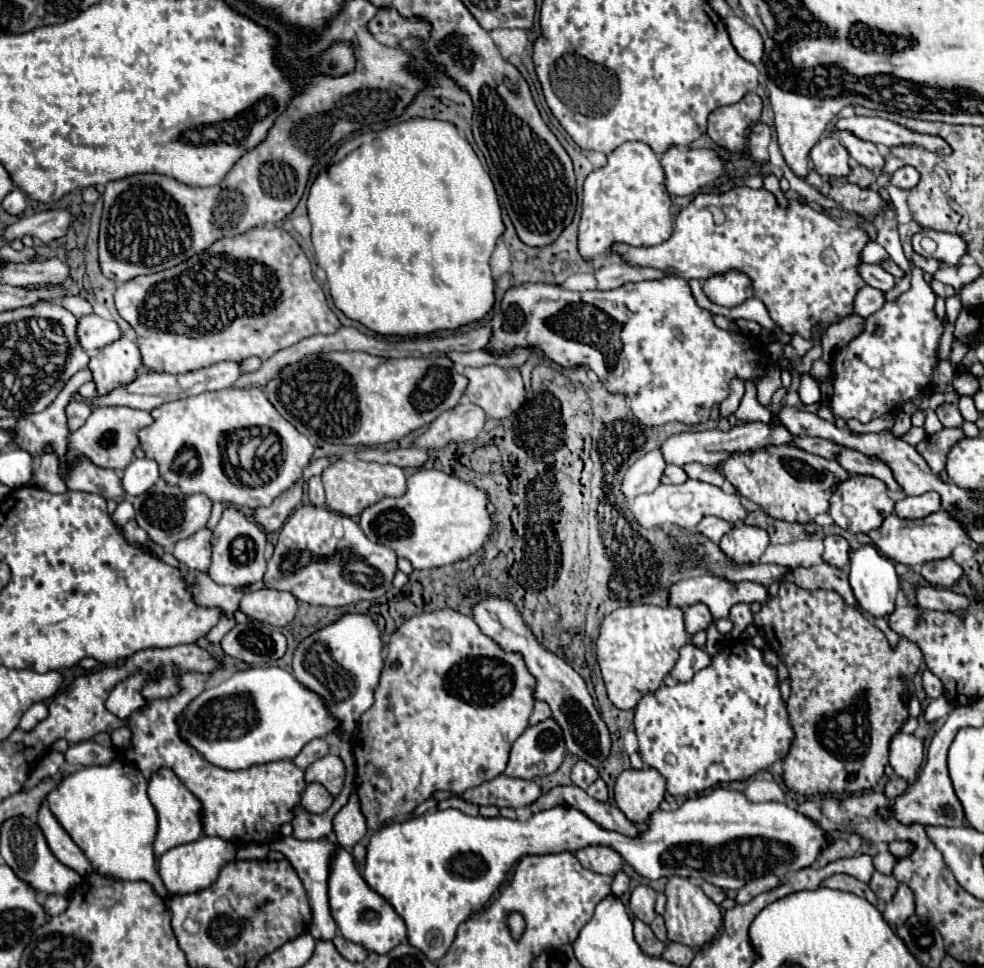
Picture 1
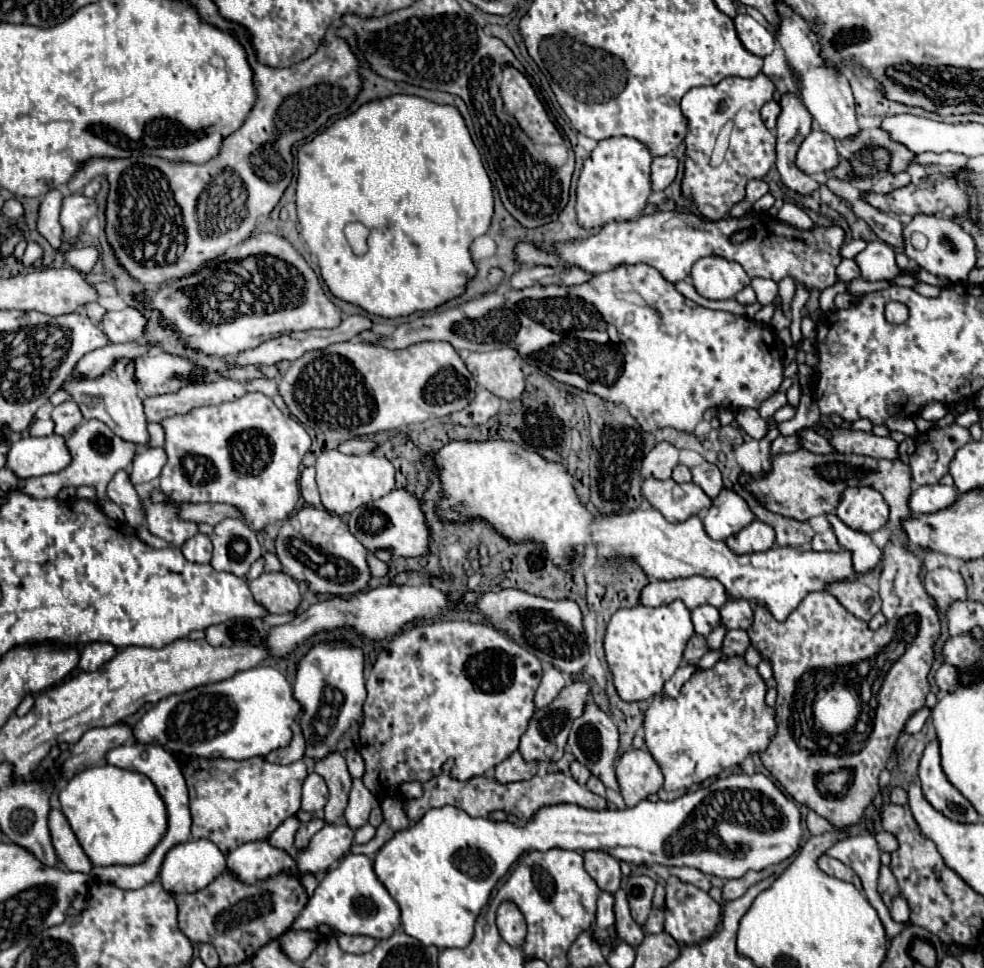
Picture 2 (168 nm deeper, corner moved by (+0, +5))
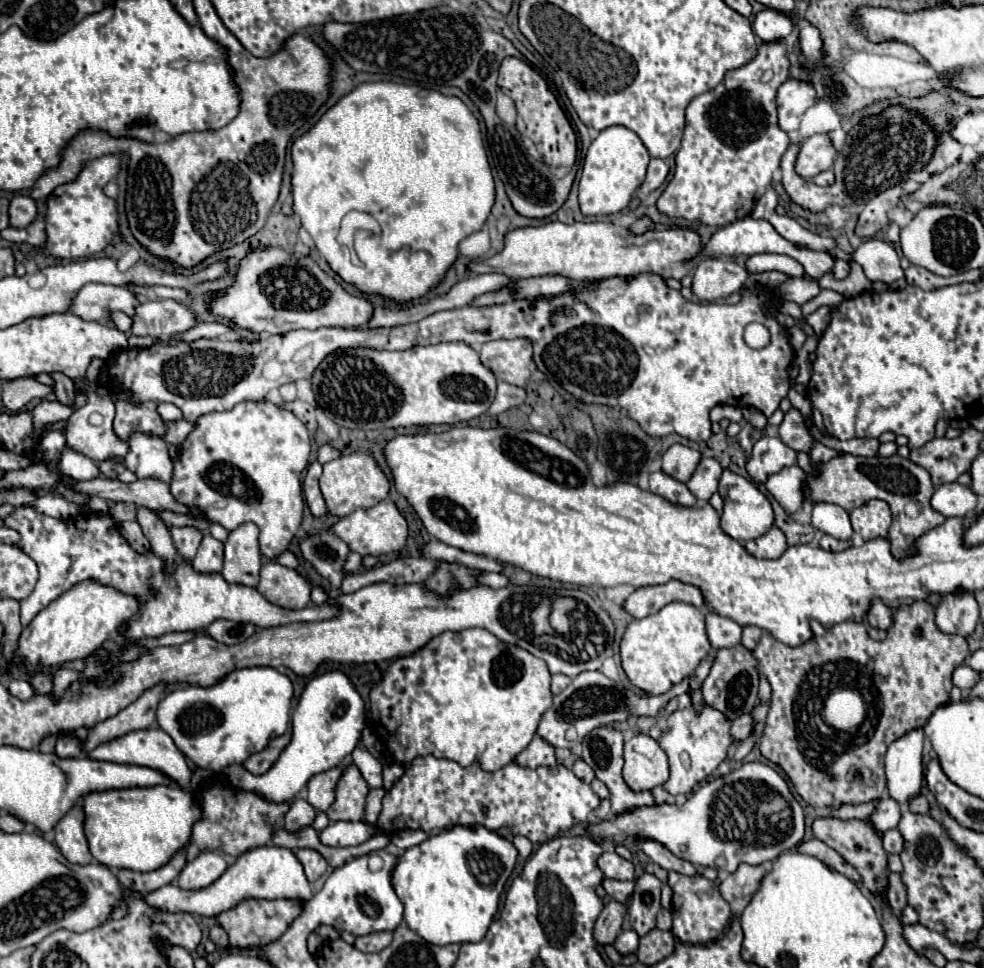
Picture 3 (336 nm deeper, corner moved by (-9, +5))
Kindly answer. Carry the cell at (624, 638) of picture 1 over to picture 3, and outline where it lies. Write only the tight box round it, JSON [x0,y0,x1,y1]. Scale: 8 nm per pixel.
[620,603,710,695]

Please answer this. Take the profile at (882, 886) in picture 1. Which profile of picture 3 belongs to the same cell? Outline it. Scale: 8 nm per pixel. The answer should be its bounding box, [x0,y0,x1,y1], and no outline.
[888,873,906,917]

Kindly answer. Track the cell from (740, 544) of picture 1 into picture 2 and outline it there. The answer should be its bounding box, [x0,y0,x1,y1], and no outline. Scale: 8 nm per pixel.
[725,519,775,555]

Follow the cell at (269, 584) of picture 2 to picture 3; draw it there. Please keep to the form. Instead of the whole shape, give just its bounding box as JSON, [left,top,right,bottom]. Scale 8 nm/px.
[258,561,310,609]

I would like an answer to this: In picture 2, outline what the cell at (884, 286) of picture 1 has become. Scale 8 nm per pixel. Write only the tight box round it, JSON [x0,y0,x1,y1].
[837,259,859,281]

